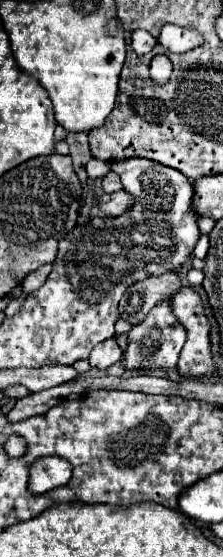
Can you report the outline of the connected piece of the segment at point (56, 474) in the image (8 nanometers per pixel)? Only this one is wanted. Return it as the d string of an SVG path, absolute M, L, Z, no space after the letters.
M45 457L39 459L31 467L31 477L29 477L29 489L33 493L45 493L53 487L65 485L71 477L71 465L61 459L61 457Z

